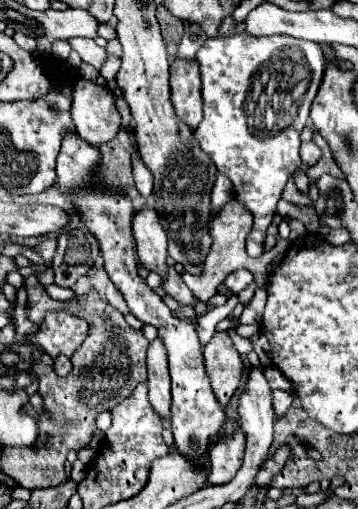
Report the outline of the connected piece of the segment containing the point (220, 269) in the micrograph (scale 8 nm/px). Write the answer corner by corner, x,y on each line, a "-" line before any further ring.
230,200
230,202
210,220
210,234
212,234
214,242
212,242
212,248
210,248
210,252
208,252
208,256
206,256
204,272
202,272
200,276
186,276
186,274
182,274
184,284
194,292
196,298
200,298
200,300
210,300
210,298
218,292
220,282
222,282
232,270
238,270
238,268
248,268
248,270
254,274
254,280
256,280
258,286
266,284
266,272
264,272
266,264
278,255
285,254
290,246
292,246
292,242
289,239
281,238
278,234
277,226
272,225
268,228
267,237
270,233
275,235
275,246
269,252
266,251
260,258
248,258
246,248
244,248
244,242
246,242
246,236
248,236
250,228
252,228
252,216
250,216
250,212
248,212
246,208
242,208
242,204
238,204
236,200

